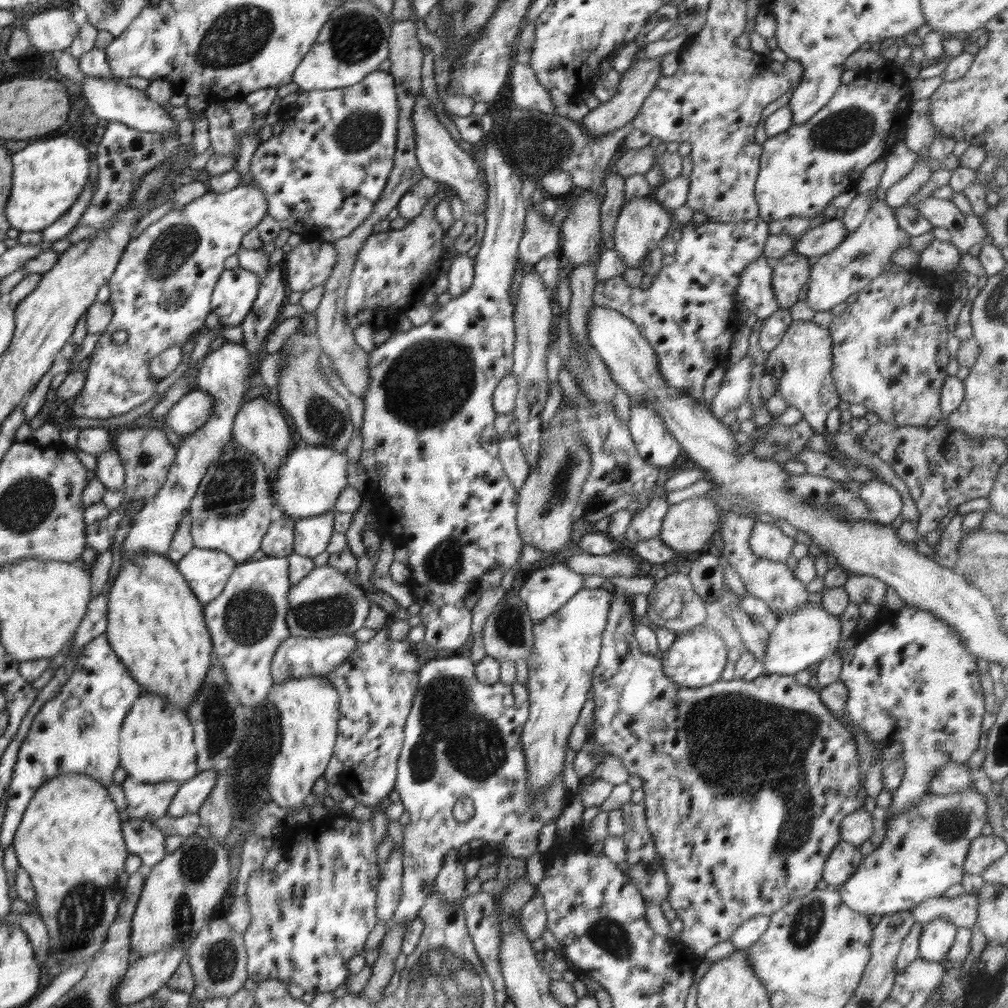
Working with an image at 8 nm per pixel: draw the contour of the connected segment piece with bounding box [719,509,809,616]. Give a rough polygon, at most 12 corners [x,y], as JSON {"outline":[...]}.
{"outline":[[756,517],[720,518],[722,558],[748,595],[781,616],[809,603],[785,563],[756,556],[748,540]]}

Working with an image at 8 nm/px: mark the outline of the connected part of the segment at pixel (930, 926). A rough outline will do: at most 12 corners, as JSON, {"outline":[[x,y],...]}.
{"outline":[[946,918],[924,926],[919,958],[944,961],[958,928]]}

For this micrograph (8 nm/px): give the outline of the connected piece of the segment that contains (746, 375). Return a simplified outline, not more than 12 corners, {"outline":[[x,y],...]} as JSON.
{"outline":[[754,358],[726,368],[707,405],[721,418],[748,400]]}

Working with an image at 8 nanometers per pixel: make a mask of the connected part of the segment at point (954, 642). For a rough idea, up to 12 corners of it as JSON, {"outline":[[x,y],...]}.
{"outline":[[910,605],[841,658],[837,717],[902,742],[886,820],[978,750],[978,658]]}

